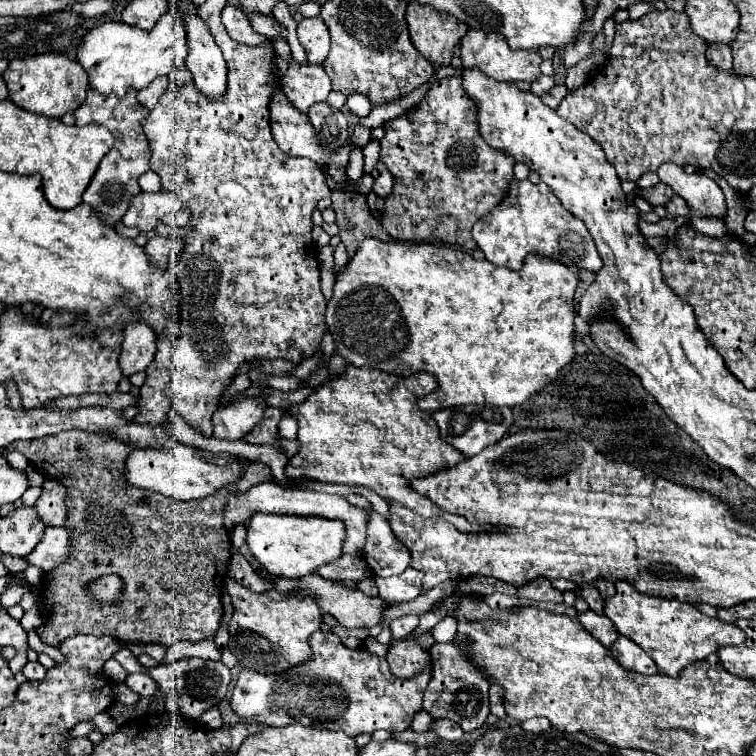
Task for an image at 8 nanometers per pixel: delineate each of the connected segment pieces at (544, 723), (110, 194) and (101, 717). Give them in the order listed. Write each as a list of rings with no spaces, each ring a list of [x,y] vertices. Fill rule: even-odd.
[[[531,718],[531,720],[525,720],[521,724],[521,728],[527,732],[541,732],[541,730],[549,728],[549,720],[547,718]]]
[[[89,88],[85,102],[75,112],[77,126],[87,126],[91,122],[103,124],[115,136],[113,150],[101,160],[91,184],[87,186],[83,194],[83,202],[97,208],[103,214],[103,218],[111,224],[115,224],[125,214],[125,210],[129,208],[129,202],[141,192],[137,178],[149,170],[149,140],[145,138],[143,124],[141,124],[141,120],[145,120],[149,112],[141,108],[135,94],[137,94],[135,90],[127,90],[125,98],[119,98],[117,94],[105,96],[99,90]]]
[[[97,714],[91,722],[93,722],[93,724],[99,728],[99,732],[103,732],[105,736],[109,736],[109,734],[113,734],[113,732],[117,730],[117,726],[113,724],[113,720],[111,720],[109,714]]]

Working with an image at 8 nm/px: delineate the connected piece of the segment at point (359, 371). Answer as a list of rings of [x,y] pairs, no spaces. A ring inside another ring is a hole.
[[[349,364],[343,376],[325,382],[303,404],[289,408],[299,424],[297,440],[301,444],[301,452],[289,460],[285,468],[287,478],[365,486],[377,492],[383,500],[399,502],[425,518],[443,518],[445,512],[429,498],[417,494],[411,488],[411,480],[453,468],[463,462],[465,456],[441,440],[437,422],[429,412],[417,406],[417,400],[425,390],[429,388],[431,392],[431,384],[427,380],[433,378],[425,374],[423,384],[419,374],[403,378]]]

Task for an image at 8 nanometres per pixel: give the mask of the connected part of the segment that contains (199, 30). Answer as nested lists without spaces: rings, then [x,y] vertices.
[[[181,14],[181,18],[185,20],[185,28],[187,28],[187,46],[189,46],[187,68],[193,74],[195,86],[209,100],[221,100],[227,92],[227,64],[225,64],[225,58],[223,58],[219,46],[215,44],[213,34],[209,34],[209,26],[205,26],[205,20],[201,16]]]

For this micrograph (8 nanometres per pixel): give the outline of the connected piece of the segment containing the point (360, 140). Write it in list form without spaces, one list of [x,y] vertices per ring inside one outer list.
[[[357,124],[355,130],[353,130],[353,144],[365,146],[369,140],[371,140],[371,128],[365,128],[365,126]]]

